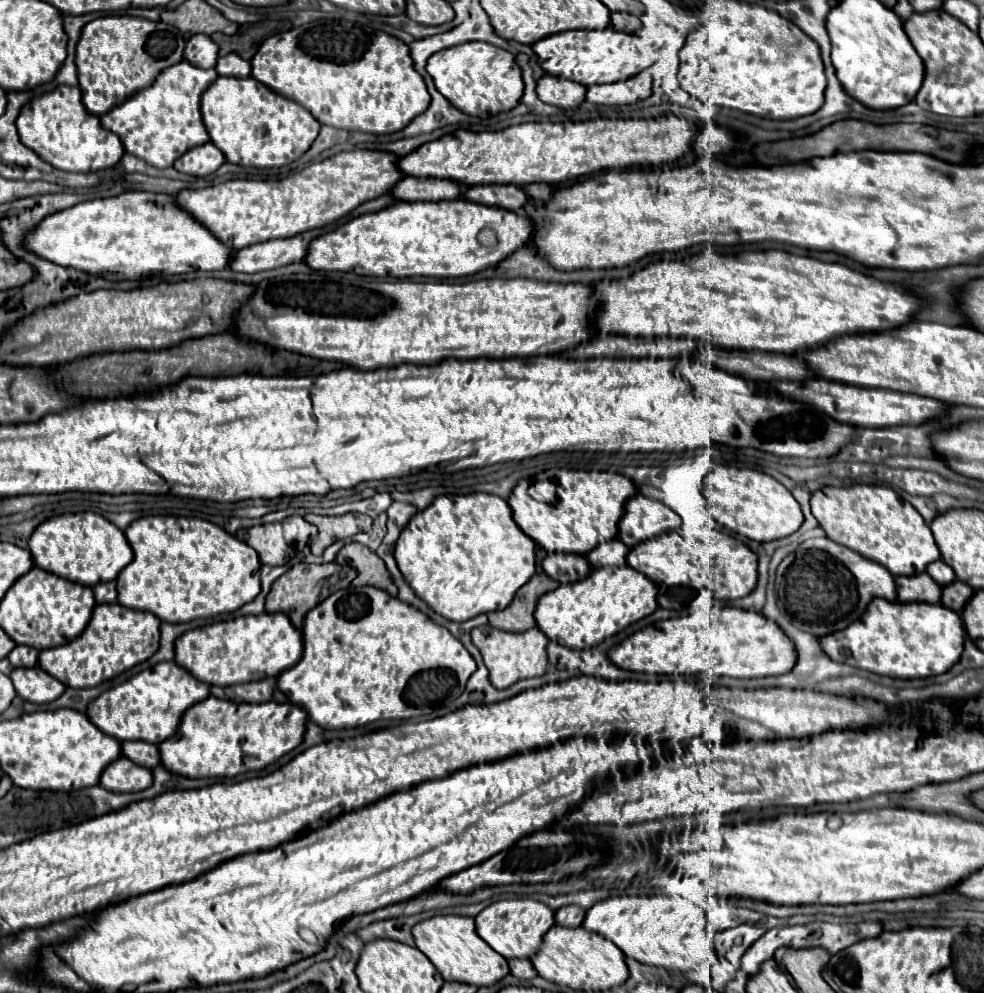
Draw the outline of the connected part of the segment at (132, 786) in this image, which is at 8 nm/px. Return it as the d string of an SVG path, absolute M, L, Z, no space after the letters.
M118 757L114 763L110 763L100 779L100 785L104 789L112 789L116 793L130 793L130 791L144 791L152 785L154 775L152 771L134 765L128 761L128 757Z

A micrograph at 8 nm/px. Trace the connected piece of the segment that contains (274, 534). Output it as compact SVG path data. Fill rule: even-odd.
M282 523L256 525L246 531L244 541L256 549L258 557L266 565L284 565L286 561L286 541L282 535Z

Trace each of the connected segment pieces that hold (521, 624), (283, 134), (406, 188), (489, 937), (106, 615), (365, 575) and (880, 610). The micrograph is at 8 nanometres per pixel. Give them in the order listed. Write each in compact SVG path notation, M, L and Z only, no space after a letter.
M546 573L534 575L532 581L524 585L520 593L516 593L516 597L512 599L512 605L508 605L504 611L494 611L488 615L490 625L502 631L528 631L536 627L534 609L536 609L538 599L544 593L554 591L558 585L560 583L550 579Z
M218 77L202 95L202 121L210 133L212 143L226 155L226 161L246 167L282 167L296 159L300 159L312 145L312 141L318 137L320 123L312 117L308 109L304 109L300 103L290 101L266 85L258 83L256 79L236 79L236 77Z
M404 177L392 189L392 195L400 201L440 201L440 199L458 199L464 187L456 181L432 179L432 177Z
M508 899L508 901L496 901L488 905L484 911L476 915L476 933L502 957L531 958L540 943L544 933L554 925L554 911L534 899Z
M118 603L97 604L92 619L82 631L82 635L78 635L74 641L66 645L40 651L38 663L46 673L56 677L64 685L74 689L88 689L111 680L112 677L152 657L158 651L158 641L160 619L156 615L124 609Z
M348 543L340 549L340 553L352 563L352 567L356 567L358 571L358 577L352 581L354 587L358 585L374 585L378 589L384 589L388 591L392 597L398 593L384 561L374 553L370 551L366 545L362 543Z
M876 599L868 605L864 617L860 617L860 621L854 621L852 625L848 625L848 629L842 629L840 633L832 633L828 637L822 637L822 649L826 651L826 655L834 661L870 671L870 673L878 673L878 675L886 675L886 677L898 677L898 679L918 679L918 677L932 677L932 675L940 675L946 673L962 655L964 649L964 637L966 637L966 629L962 623L960 613L946 609L940 603L900 603L900 601L884 601L884 599Z

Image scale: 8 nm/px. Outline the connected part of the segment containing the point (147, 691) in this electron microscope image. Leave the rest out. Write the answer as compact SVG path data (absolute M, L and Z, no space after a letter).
M162 661L134 675L126 683L104 691L88 707L88 717L100 731L116 737L118 741L152 741L158 745L176 733L184 711L208 695L210 685L192 677L176 661Z

